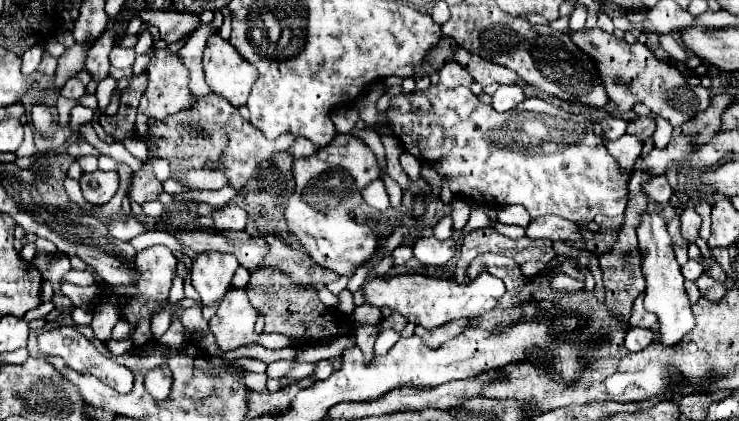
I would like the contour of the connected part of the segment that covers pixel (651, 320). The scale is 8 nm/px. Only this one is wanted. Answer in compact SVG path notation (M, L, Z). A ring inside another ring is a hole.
M637 296L633 304L633 314L629 320L629 326L641 326L641 328L653 328L657 324L657 316L651 316L643 308L643 296Z

